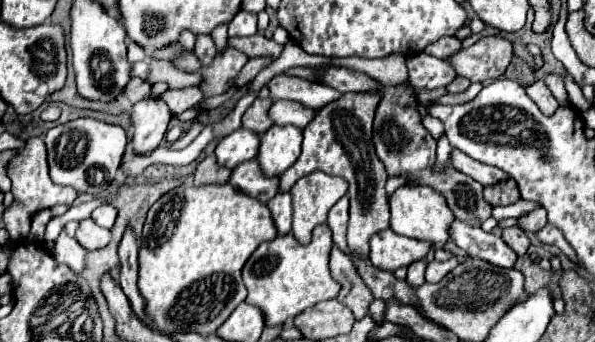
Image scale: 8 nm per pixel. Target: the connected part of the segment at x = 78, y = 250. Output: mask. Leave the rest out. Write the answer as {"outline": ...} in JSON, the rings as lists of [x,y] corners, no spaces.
{"outline":[[[64,229],[54,241],[54,257],[58,263],[66,263],[78,275],[86,269],[86,249],[82,249],[82,245],[78,245],[76,239],[68,237]]]}

